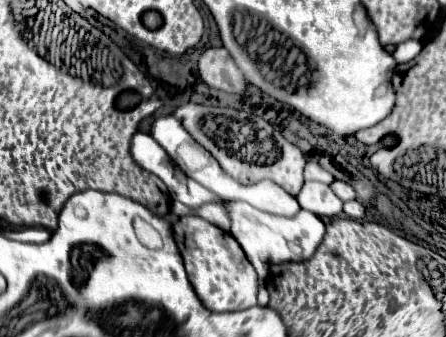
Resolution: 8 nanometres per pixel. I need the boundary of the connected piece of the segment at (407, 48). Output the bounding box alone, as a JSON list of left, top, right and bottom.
[393,39,423,63]

